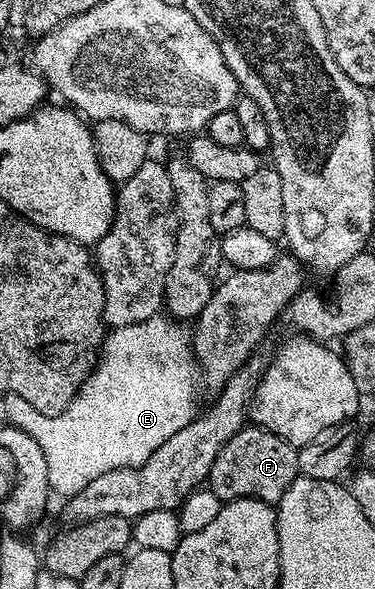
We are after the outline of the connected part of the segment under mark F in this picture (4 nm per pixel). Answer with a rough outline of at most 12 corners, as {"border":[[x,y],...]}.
{"border":[[246,427],[215,455],[207,489],[222,503],[276,506],[297,449]]}

